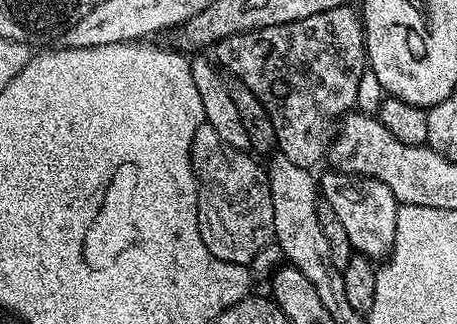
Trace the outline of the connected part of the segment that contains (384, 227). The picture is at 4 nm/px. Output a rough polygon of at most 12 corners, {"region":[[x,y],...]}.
{"region":[[327,170],[318,186],[351,247],[390,256],[401,205],[385,182]]}

